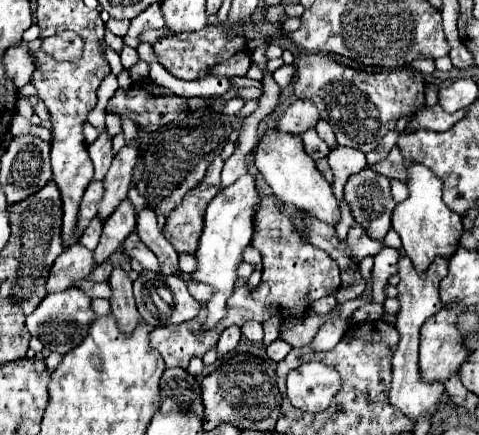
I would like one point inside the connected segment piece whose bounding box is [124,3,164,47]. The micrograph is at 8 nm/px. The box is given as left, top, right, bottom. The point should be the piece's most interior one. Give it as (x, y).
(152, 17)

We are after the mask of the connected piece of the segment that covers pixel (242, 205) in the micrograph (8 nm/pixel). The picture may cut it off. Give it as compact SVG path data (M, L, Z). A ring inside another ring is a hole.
M242 175L236 183L232 183L228 189L224 189L220 195L216 195L206 209L204 231L202 231L200 245L198 245L198 251L196 251L198 267L190 275L192 281L208 283L214 289L208 303L204 303L204 307L208 311L204 327L214 327L226 315L224 309L226 309L226 299L230 297L230 293L234 289L236 265L242 261L242 249L246 245L250 245L250 241L252 241L254 205L258 201L256 197L258 197L258 193L256 193L256 187L254 187L254 177L252 175Z

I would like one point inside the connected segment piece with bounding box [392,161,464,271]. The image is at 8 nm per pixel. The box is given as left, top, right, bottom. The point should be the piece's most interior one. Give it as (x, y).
(427, 227)

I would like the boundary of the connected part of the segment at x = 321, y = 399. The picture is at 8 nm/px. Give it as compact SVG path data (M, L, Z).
M318 361L304 363L288 375L288 399L302 411L324 411L340 389L340 375Z

